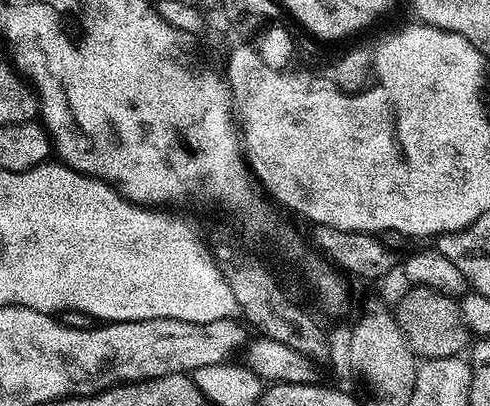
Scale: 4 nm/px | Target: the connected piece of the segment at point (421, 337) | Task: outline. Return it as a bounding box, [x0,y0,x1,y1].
[395,285,471,359]

